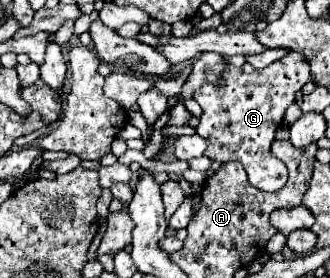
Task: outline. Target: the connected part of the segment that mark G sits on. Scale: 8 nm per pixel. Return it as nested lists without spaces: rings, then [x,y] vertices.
[[[288,53],[264,69],[254,69],[248,63],[244,67],[226,67],[218,83],[204,83],[192,95],[202,107],[196,133],[208,141],[204,155],[220,163],[240,161],[248,173],[250,185],[262,191],[280,191],[288,179],[288,169],[270,153],[270,145],[274,143],[284,111],[294,103],[296,91],[300,91],[310,79],[308,63],[296,53]]]

